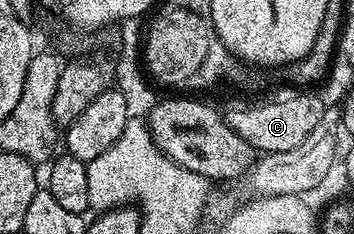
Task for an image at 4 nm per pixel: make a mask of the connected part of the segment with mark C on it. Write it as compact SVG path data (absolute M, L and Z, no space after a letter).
M287 86L288 88L280 88L277 90L276 93L273 94L272 97L269 98L269 100L256 100L251 104L251 99L248 98L240 98L244 100L232 100L228 104L228 109L223 109L222 115L224 118L224 121L228 123L229 126L234 130L234 134L238 134L238 138L246 138L246 142L250 142L250 146L260 154L266 153L266 152L281 152L282 150L294 150L294 146L302 146L302 142L304 139L306 139L306 134L310 134L310 130L314 130L314 126L318 126L318 122L322 119L324 116L324 113L326 111L326 104L323 104L322 101L319 100L318 97L315 96L315 91L312 90L305 90L299 86Z

